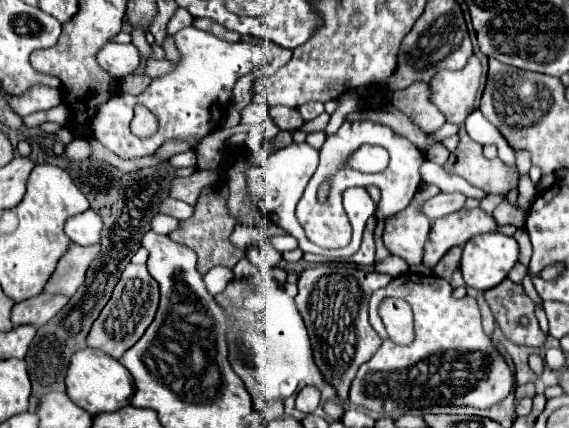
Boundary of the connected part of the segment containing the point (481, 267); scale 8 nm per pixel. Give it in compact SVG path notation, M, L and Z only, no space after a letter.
M499 232L473 236L473 240L463 246L463 280L467 286L485 292L507 278L507 272L515 266L517 256L519 246L511 236Z

